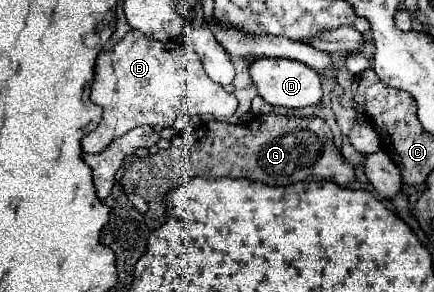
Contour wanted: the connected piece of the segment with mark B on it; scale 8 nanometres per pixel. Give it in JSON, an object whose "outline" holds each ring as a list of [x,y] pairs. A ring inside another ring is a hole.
{"outline":[[[130,31],[112,49],[102,51],[98,55],[98,69],[94,69],[96,75],[94,75],[90,99],[96,105],[104,107],[104,115],[98,127],[82,139],[84,153],[92,153],[92,155],[102,153],[112,139],[128,133],[138,125],[172,127],[174,117],[182,113],[192,117],[234,115],[238,107],[236,95],[226,93],[222,85],[214,83],[204,73],[202,61],[198,55],[192,55],[192,57],[184,55],[184,53],[196,53],[196,51],[180,51],[178,45],[184,45],[184,43],[180,41],[160,43],[140,31]],[[168,57],[174,57],[174,59],[170,61]]]}

